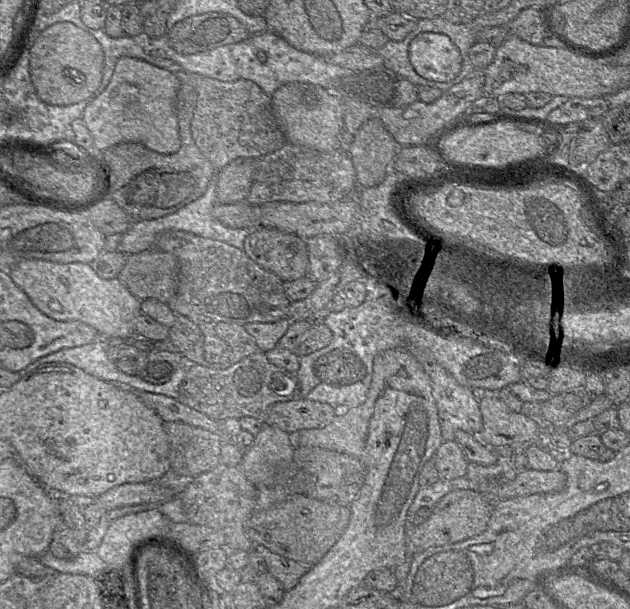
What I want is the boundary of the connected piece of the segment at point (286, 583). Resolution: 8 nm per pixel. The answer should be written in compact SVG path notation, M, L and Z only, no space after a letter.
M254 545L253 550L264 559L267 571L279 581L284 591L294 588L310 568L275 554L263 545Z

